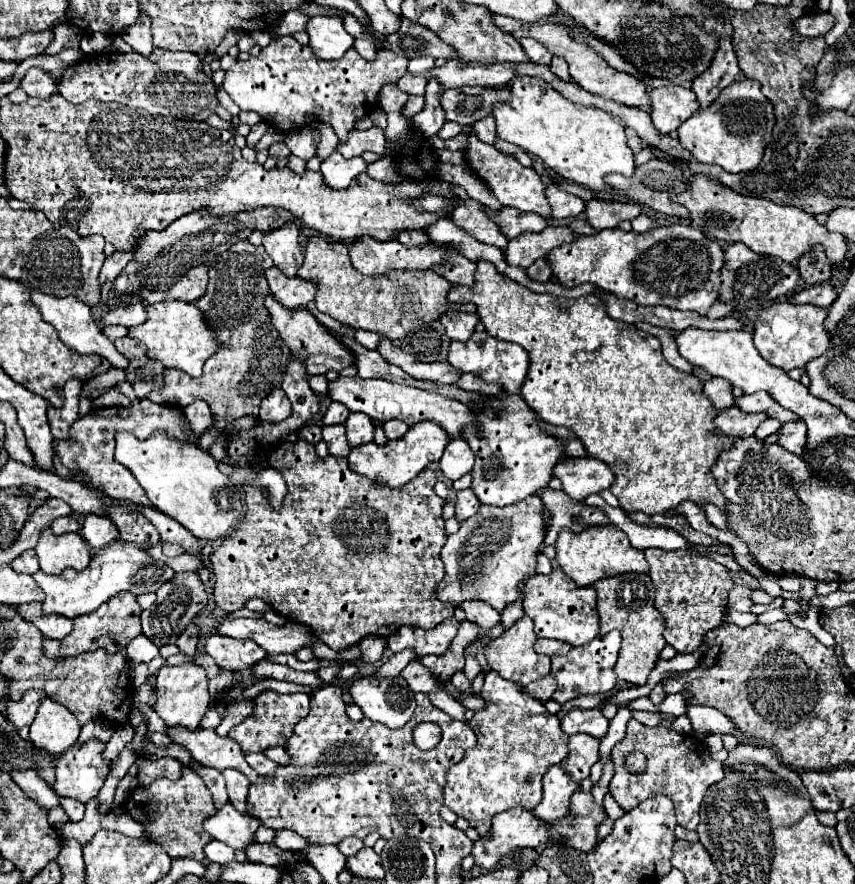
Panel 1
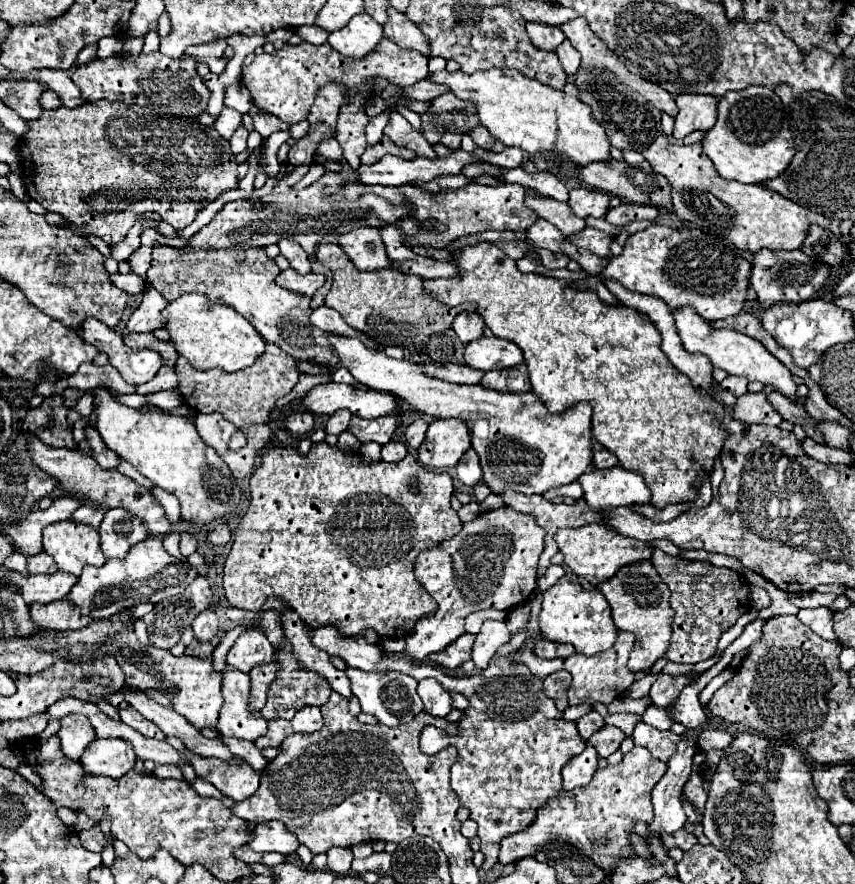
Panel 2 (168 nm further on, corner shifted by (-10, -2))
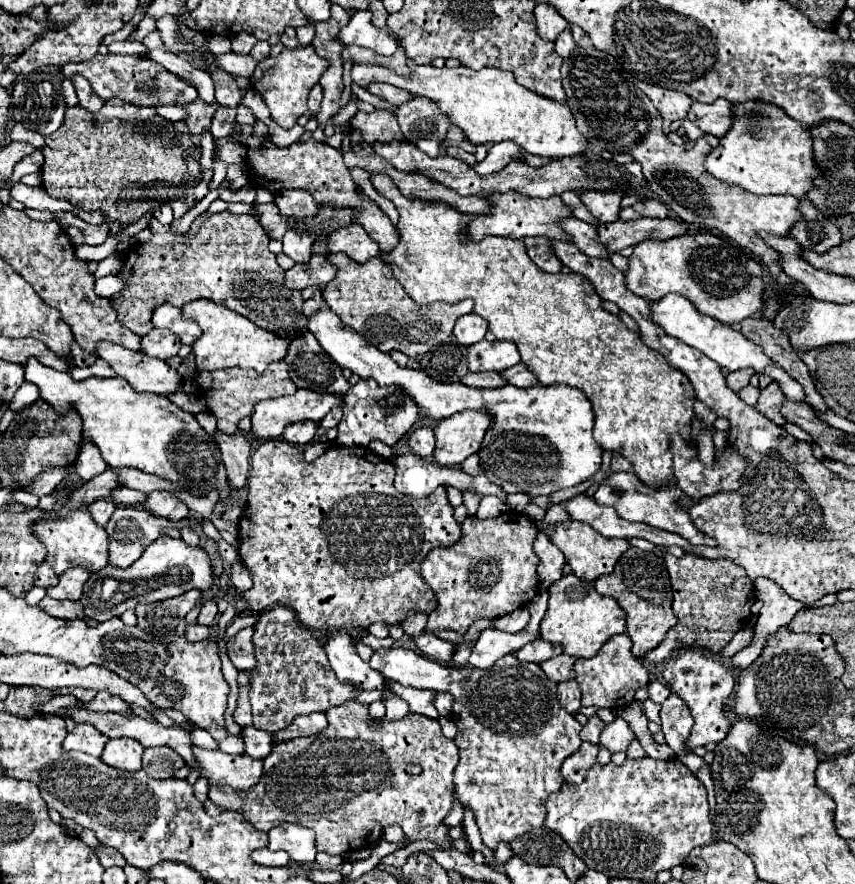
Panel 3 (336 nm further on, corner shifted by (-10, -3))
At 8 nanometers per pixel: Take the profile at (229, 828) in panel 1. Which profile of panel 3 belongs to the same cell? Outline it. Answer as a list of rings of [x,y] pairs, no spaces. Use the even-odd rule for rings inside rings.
[[[283,823],[269,831],[269,851],[287,851],[293,861],[315,861],[315,835],[297,823]]]

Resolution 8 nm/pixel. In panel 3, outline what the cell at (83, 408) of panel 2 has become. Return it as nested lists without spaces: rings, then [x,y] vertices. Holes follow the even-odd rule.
[[[83,443],[79,457],[75,461],[75,471],[83,481],[89,481],[103,473],[107,469],[107,463],[101,459],[101,453],[93,447],[93,443]]]

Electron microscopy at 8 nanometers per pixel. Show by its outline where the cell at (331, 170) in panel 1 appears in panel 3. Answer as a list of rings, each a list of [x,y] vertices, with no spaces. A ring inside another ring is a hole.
[[[503,141],[503,143],[497,143],[487,153],[487,157],[481,163],[475,163],[471,169],[477,171],[479,175],[489,175],[489,173],[495,173],[495,171],[503,169],[513,159],[523,159],[519,147],[515,143],[511,143],[511,141]]]

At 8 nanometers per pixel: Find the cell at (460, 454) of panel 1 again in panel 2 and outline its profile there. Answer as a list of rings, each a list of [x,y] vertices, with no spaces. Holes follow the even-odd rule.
[[[471,448],[463,454],[463,458],[459,460],[459,464],[455,466],[457,470],[457,478],[461,484],[465,486],[475,486],[477,480],[481,478],[481,466],[479,466],[479,458],[477,452]]]

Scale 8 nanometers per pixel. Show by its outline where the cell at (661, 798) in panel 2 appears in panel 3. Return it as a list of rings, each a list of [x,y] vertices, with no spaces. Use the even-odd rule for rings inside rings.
[[[687,649],[687,651],[681,651],[677,657],[669,659],[663,671],[663,677],[669,683],[671,691],[689,705],[691,715],[695,719],[693,731],[685,741],[687,751],[693,751],[699,745],[707,745],[709,741],[723,741],[729,731],[729,721],[725,717],[725,701],[733,693],[735,675],[731,669],[727,669],[725,663],[717,659],[719,659],[717,655]]]

